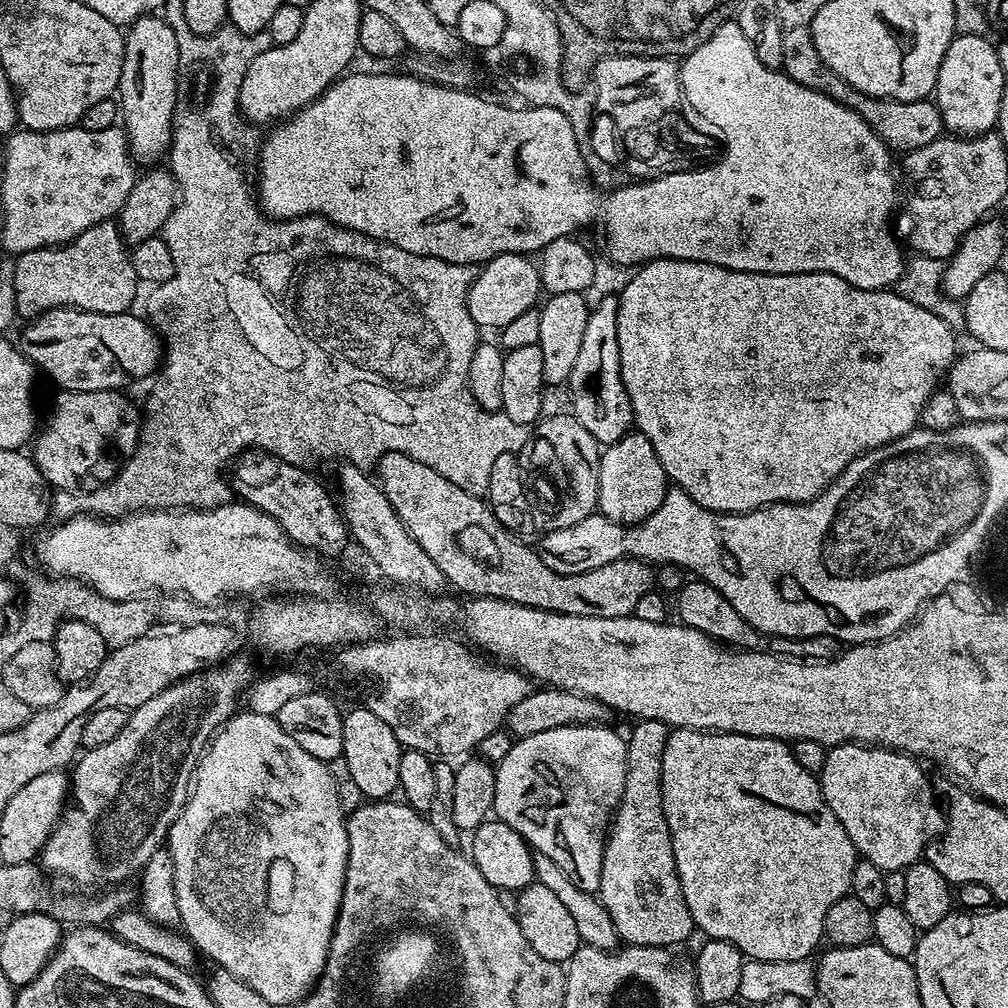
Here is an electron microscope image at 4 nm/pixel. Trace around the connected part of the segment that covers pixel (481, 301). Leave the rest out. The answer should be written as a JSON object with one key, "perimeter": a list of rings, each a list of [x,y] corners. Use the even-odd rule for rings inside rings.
{"perimeter":[[[504,252],[501,256],[495,256],[487,261],[477,271],[476,281],[468,291],[468,309],[470,318],[474,318],[477,329],[493,328],[499,330],[505,328],[514,318],[526,314],[526,310],[536,308],[542,296],[540,286],[540,269],[532,264],[527,255],[518,252]]]}

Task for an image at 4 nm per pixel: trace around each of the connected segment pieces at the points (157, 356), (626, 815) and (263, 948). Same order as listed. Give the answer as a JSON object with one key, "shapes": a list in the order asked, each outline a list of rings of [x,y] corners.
{"shapes":[[[[52,308],[25,323],[28,325],[18,347],[31,364],[57,384],[57,389],[120,390],[127,380],[143,382],[162,364],[162,340],[157,329],[143,315],[132,315],[131,311],[98,314],[81,308]]],[[[636,720],[632,733],[627,733],[626,786],[622,790],[620,805],[604,842],[602,878],[598,897],[614,922],[614,930],[625,945],[637,948],[666,948],[688,940],[694,933],[692,915],[682,898],[682,886],[676,873],[672,839],[668,836],[668,823],[662,806],[662,750],[670,731],[660,720]]],[[[247,710],[237,711],[212,738],[196,765],[194,779],[190,785],[188,801],[180,811],[180,817],[172,824],[166,841],[168,853],[174,858],[174,890],[180,915],[178,924],[185,936],[192,941],[201,957],[209,956],[216,968],[226,969],[234,978],[246,982],[250,990],[258,990],[266,1002],[273,1006],[288,1004],[294,1006],[303,996],[312,991],[317,980],[324,973],[328,961],[328,947],[332,931],[338,918],[342,886],[346,878],[348,861],[348,825],[345,809],[340,807],[338,790],[332,777],[332,769],[325,761],[306,754],[274,716],[254,714]]]]}

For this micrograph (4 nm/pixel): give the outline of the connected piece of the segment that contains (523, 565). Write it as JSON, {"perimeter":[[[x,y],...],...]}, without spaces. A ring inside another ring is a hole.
{"perimeter":[[[385,452],[378,465],[378,483],[386,494],[390,506],[402,518],[406,530],[410,530],[410,538],[426,550],[426,555],[433,560],[438,570],[442,570],[445,581],[452,584],[465,597],[489,596],[499,600],[509,600],[522,606],[541,608],[547,612],[557,612],[563,616],[597,616],[598,618],[622,618],[635,613],[639,600],[653,591],[654,568],[643,560],[625,558],[606,562],[606,566],[598,566],[594,570],[586,570],[582,574],[558,574],[542,562],[539,551],[528,544],[523,544],[519,535],[513,534],[498,522],[492,513],[487,499],[477,493],[462,490],[450,478],[435,472],[430,466],[418,462],[401,452]]]}

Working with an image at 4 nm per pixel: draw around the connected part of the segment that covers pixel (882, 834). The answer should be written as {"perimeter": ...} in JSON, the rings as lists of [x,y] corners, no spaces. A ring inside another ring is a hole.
{"perimeter":[[[838,744],[828,748],[826,766],[818,773],[820,792],[826,806],[834,810],[834,818],[842,822],[842,830],[850,838],[863,859],[874,862],[885,874],[899,872],[917,863],[924,855],[924,847],[942,828],[942,812],[936,809],[932,784],[920,769],[921,761],[907,752],[867,744]]]}

